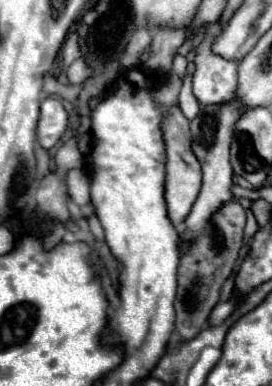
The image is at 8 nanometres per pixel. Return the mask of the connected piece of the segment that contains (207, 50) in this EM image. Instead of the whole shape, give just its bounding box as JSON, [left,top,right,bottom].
[193,35,239,105]

